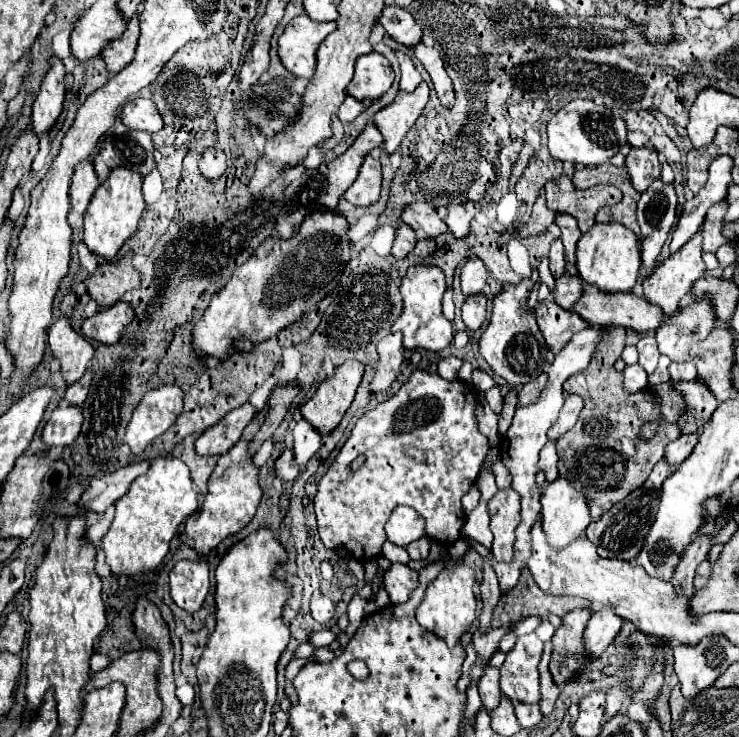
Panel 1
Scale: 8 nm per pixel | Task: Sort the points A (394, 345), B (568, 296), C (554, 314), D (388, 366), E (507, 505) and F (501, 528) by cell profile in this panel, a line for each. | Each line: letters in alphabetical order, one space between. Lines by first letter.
A D
B
C
E F

